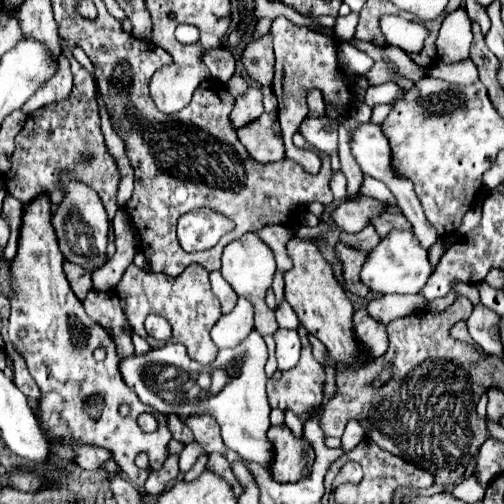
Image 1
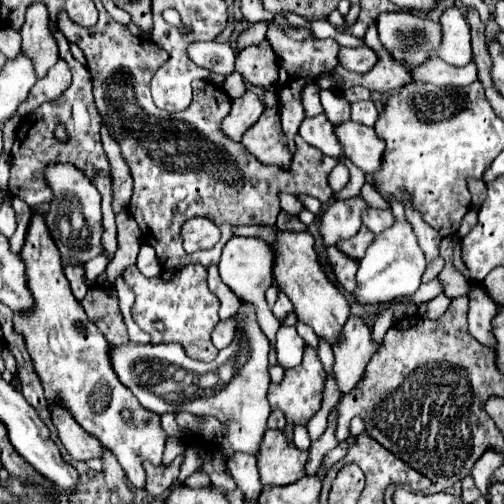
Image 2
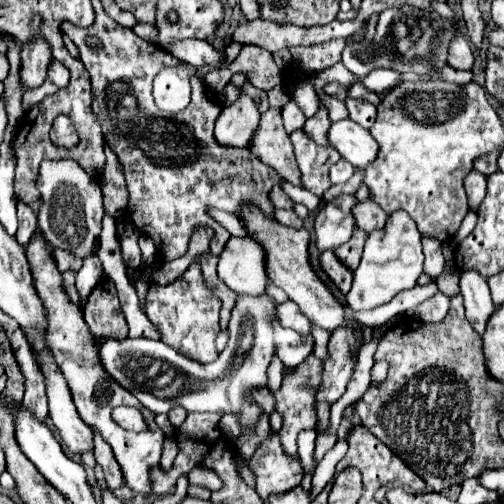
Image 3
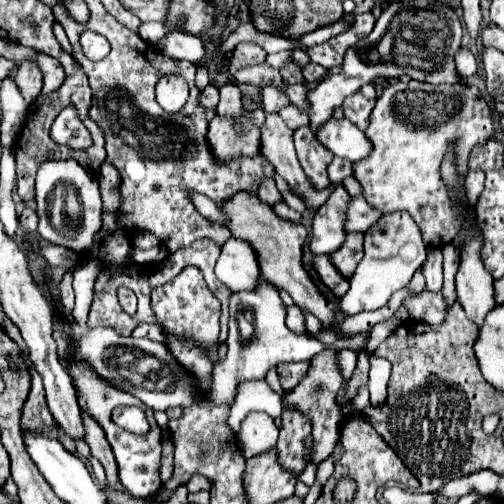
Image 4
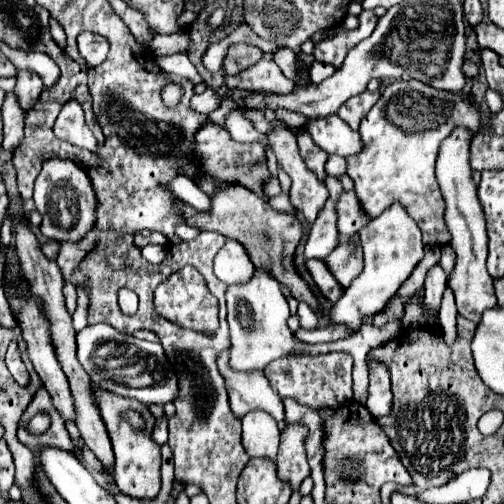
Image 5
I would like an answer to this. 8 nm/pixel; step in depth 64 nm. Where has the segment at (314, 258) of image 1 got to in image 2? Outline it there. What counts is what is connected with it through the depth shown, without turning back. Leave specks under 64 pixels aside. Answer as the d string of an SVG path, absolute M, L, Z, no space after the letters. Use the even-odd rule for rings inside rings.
M278 230L276 240L272 244L272 252L274 252L274 266L272 266L274 280L278 288L294 304L296 316L304 320L304 324L308 324L318 336L334 344L336 336L340 336L340 328L344 326L344 320L350 314L350 304L344 298L344 294L324 274L314 250L312 234L306 230L304 232Z

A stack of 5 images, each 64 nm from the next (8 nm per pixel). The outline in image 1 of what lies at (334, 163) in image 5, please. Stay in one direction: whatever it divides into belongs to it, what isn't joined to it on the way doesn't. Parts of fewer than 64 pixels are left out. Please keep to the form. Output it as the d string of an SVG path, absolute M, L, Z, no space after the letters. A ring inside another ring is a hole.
M336 170L332 174L330 190L332 190L332 194L334 194L336 200L344 200L344 196L346 196L346 176L342 174L342 170Z

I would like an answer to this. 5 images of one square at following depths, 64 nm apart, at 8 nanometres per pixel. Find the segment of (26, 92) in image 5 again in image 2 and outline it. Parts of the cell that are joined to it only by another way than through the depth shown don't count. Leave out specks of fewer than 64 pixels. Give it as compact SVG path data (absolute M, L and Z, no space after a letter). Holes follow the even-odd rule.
M32 4L22 26L22 54L28 56L36 68L36 76L44 78L58 60L58 48L48 32L48 10L44 4Z

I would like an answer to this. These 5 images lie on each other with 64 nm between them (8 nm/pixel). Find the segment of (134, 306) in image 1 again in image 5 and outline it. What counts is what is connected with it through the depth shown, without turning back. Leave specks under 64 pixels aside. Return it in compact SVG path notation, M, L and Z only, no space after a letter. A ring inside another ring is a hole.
M180 268L168 276L154 290L154 306L160 316L182 328L192 328L196 332L216 332L218 328L218 300L204 288L204 280L200 280L200 274L196 274L194 268Z

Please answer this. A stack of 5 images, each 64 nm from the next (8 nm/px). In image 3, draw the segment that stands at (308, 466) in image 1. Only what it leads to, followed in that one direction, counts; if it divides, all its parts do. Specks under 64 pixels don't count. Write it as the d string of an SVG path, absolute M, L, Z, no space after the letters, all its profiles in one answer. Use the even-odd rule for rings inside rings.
M278 434L268 438L256 454L248 460L248 468L254 474L254 490L256 494L266 500L272 494L284 494L296 488L302 480L302 466L298 460L288 460L284 450L280 448Z

